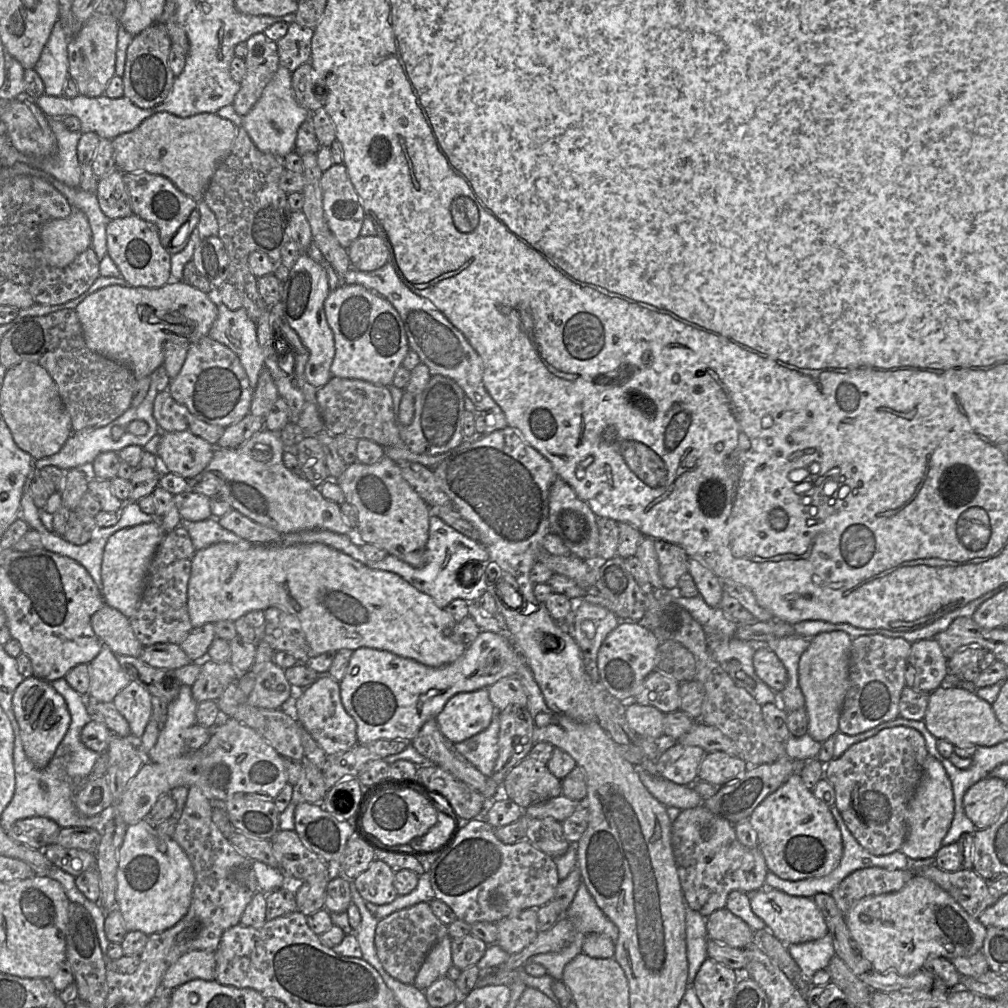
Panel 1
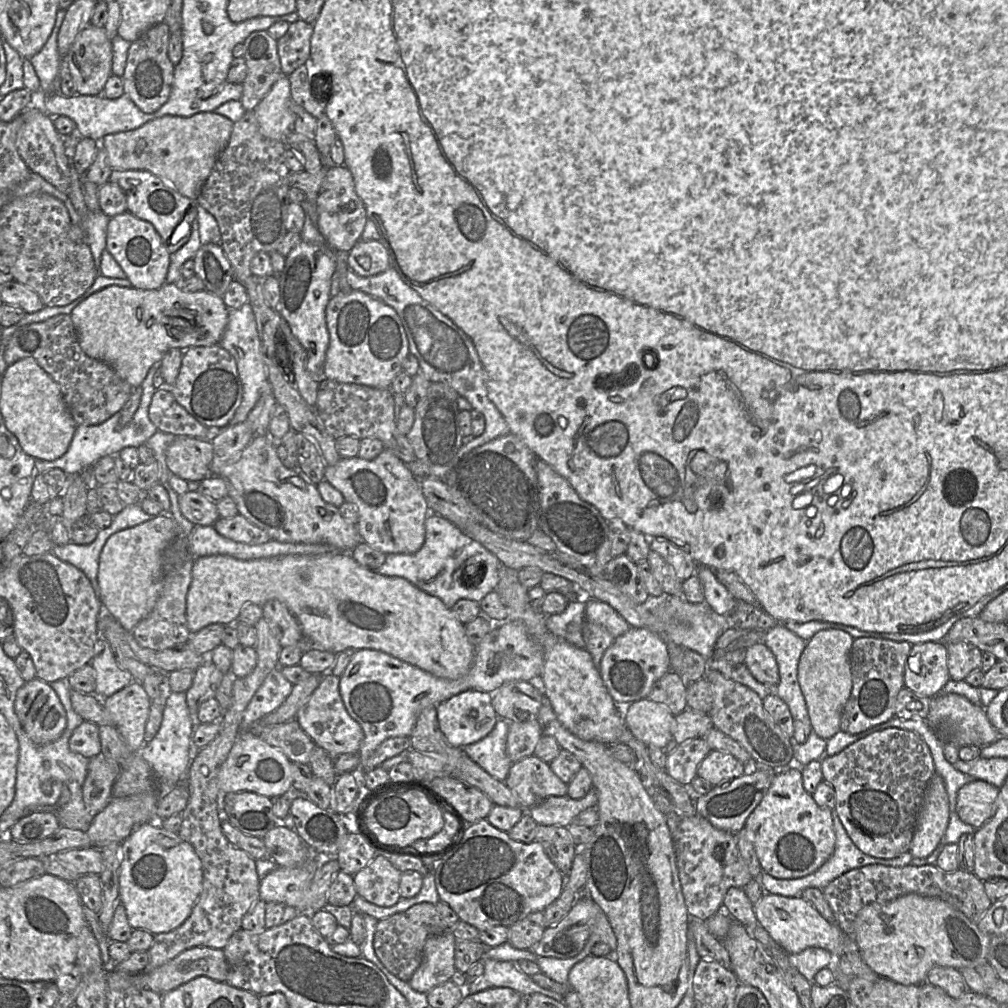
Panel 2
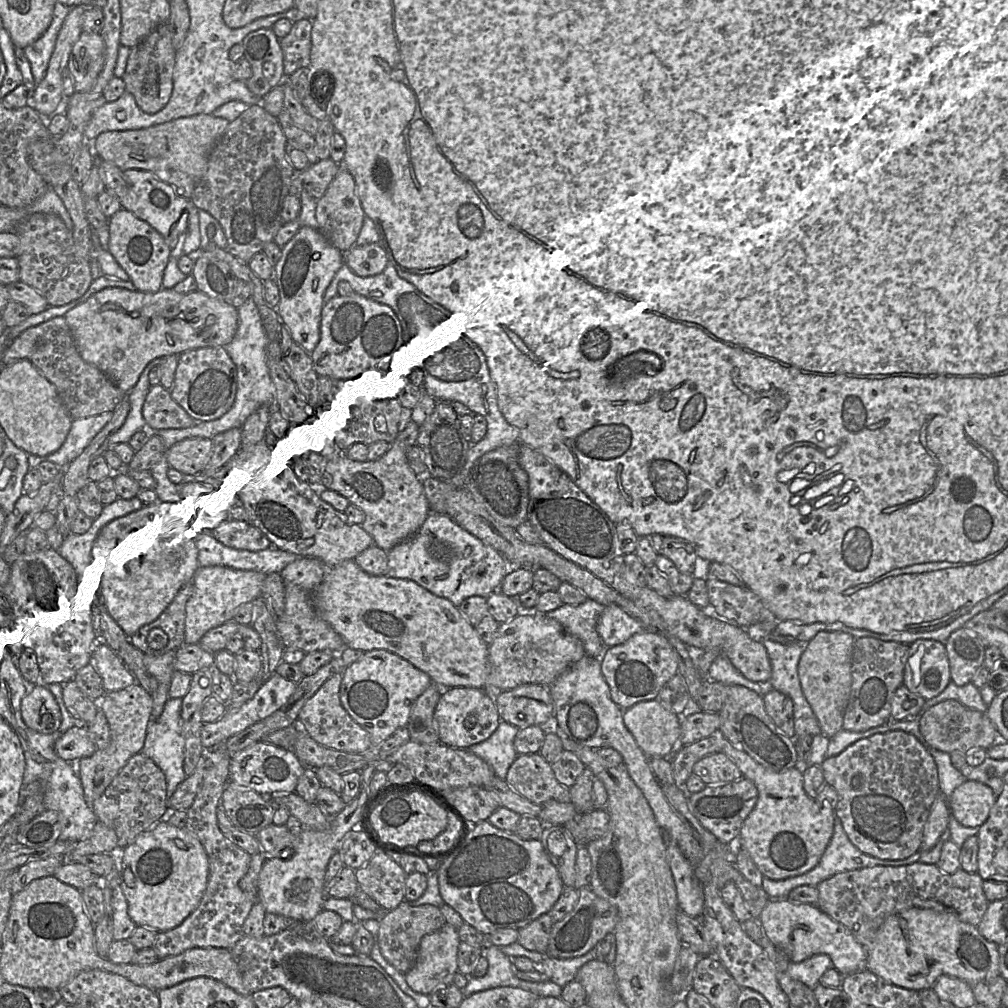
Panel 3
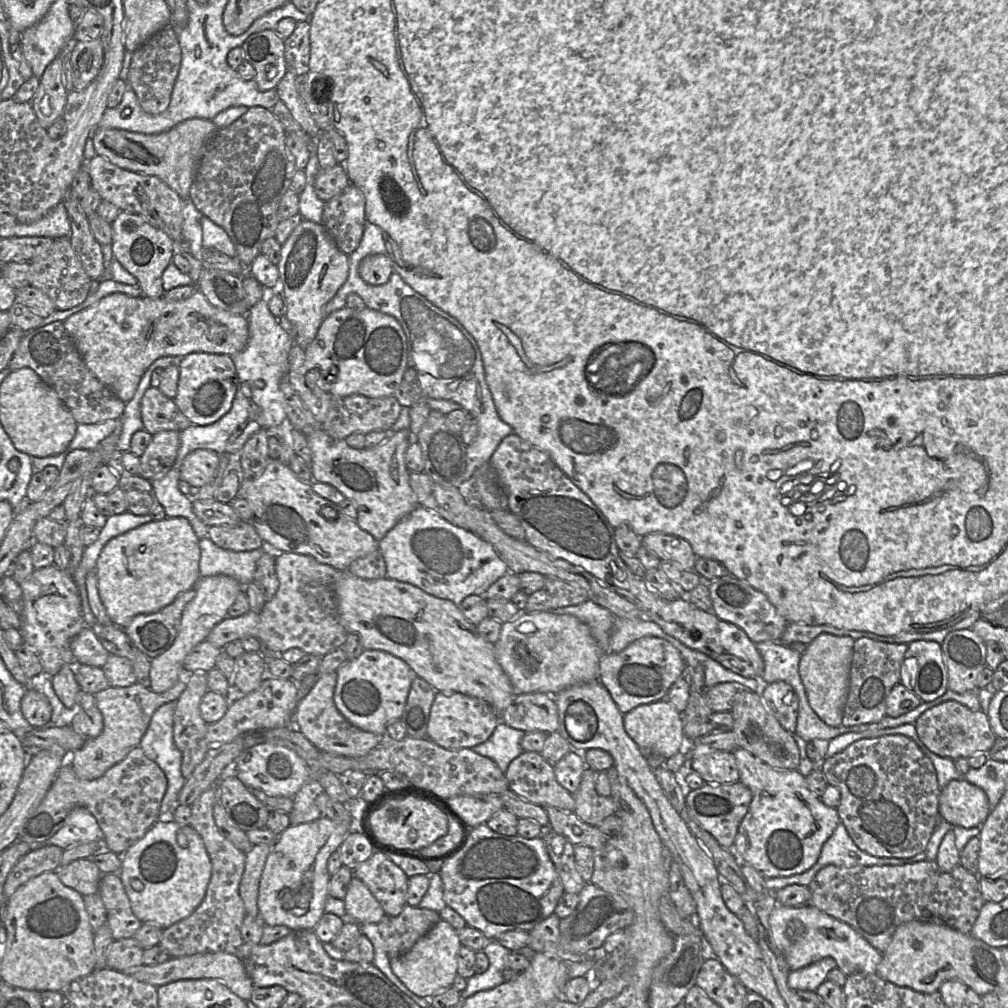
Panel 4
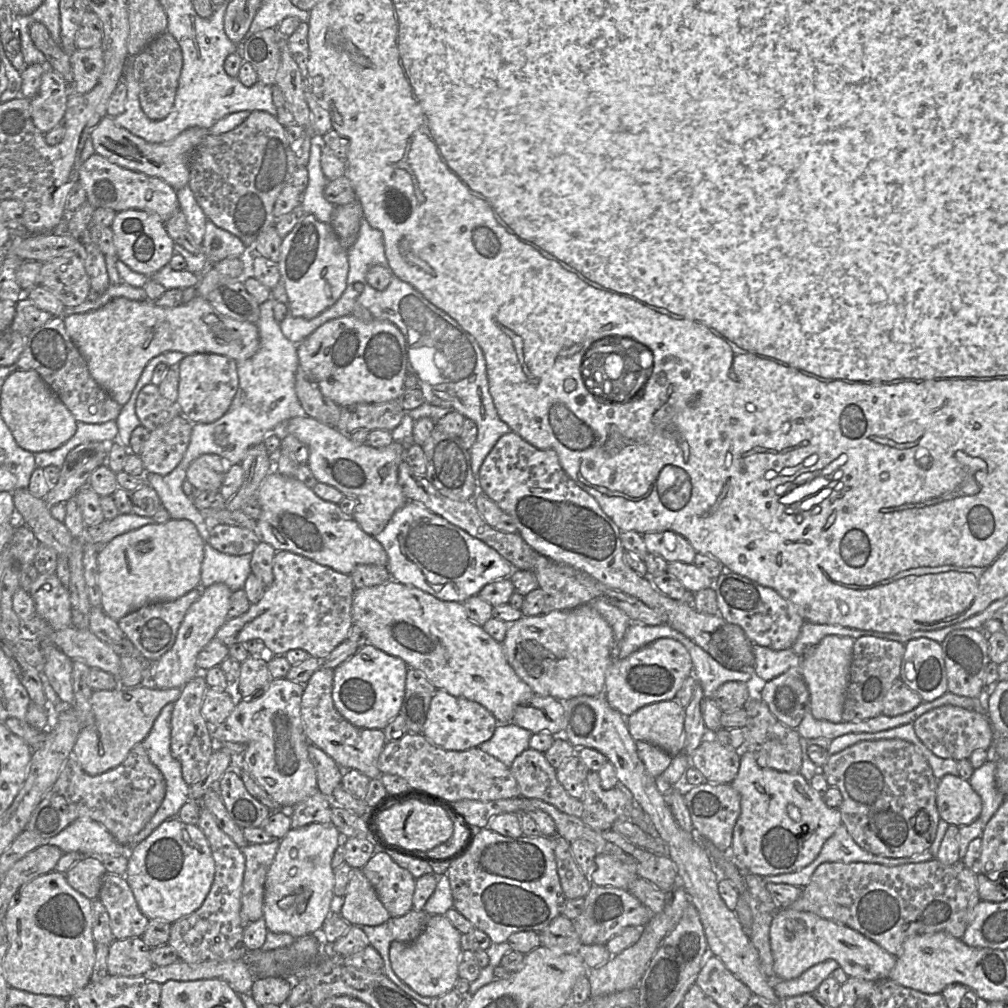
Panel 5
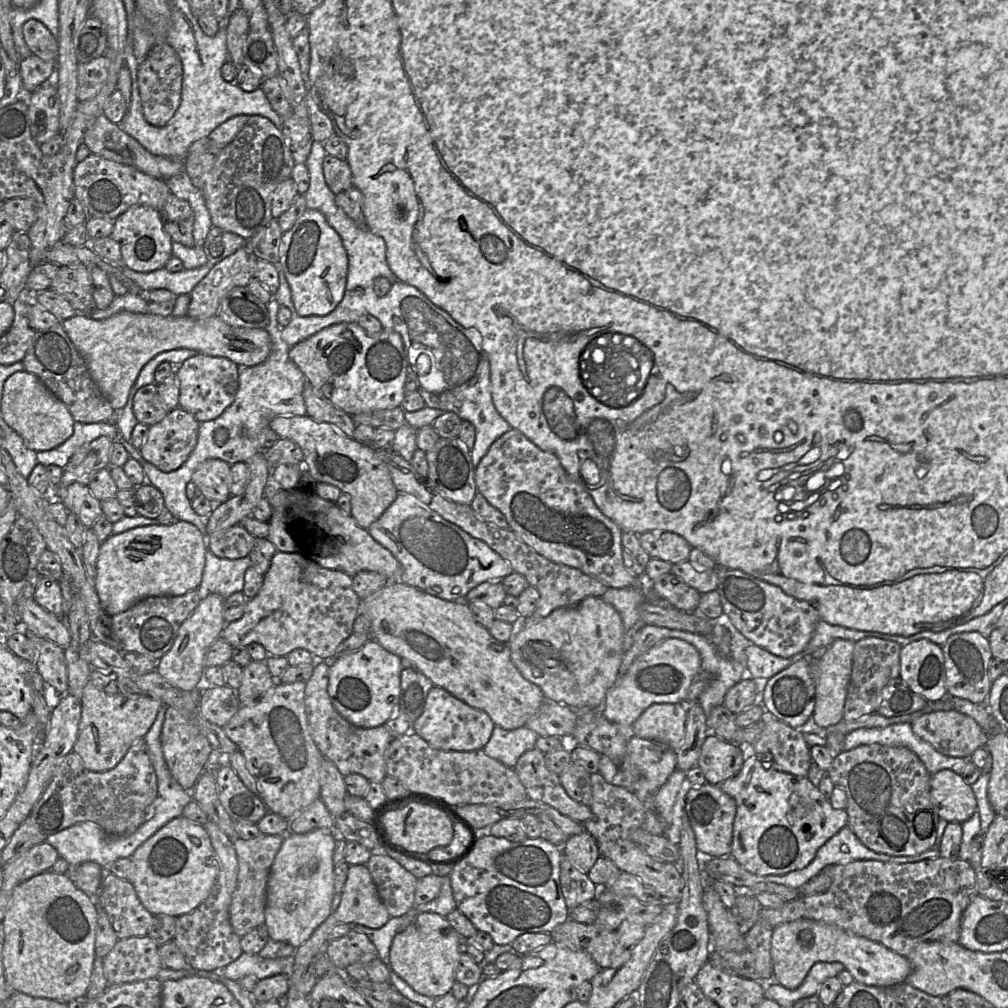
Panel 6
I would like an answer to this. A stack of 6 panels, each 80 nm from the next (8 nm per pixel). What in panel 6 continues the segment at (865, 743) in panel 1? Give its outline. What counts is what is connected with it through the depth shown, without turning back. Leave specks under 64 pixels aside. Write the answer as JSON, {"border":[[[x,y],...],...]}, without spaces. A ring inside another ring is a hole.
{"border":[[[880,744],[861,745],[836,756],[826,775],[836,787],[845,791],[848,826],[867,848],[889,856],[915,856],[934,848],[940,817],[930,792],[932,775],[910,749]],[[920,811],[930,812],[933,818],[932,832],[926,838],[921,838],[914,830],[914,819]]]}

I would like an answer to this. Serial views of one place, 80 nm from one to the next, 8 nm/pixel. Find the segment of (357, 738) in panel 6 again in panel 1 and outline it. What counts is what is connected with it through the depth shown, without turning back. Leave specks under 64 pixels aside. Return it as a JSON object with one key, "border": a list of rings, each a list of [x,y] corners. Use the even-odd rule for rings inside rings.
{"border":[[[320,674],[313,684],[303,689],[295,701],[293,715],[327,755],[343,753],[358,744],[357,724],[342,704],[340,682],[329,674]]]}

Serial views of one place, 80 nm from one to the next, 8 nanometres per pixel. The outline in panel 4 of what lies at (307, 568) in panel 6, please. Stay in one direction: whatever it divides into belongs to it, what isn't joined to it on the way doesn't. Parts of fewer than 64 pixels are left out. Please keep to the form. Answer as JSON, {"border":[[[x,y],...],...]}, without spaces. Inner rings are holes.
{"border":[[[290,552],[281,553],[275,559],[275,570],[279,589],[276,595],[266,602],[263,610],[260,613],[249,611],[237,618],[226,617],[212,629],[206,641],[219,649],[224,649],[232,641],[255,637],[261,641],[264,650],[276,656],[281,656],[282,653],[297,648],[305,654],[324,657],[340,648],[349,634],[340,622],[335,593],[336,584],[344,571],[338,571],[329,565],[321,564],[311,556]]]}

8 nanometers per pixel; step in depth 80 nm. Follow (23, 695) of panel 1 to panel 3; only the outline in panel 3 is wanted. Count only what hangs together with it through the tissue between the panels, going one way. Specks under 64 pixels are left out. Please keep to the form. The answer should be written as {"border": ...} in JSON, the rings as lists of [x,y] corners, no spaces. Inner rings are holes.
{"border":[[[43,683],[28,684],[28,692],[22,697],[20,711],[24,723],[43,734],[59,730],[62,721],[59,705]]]}

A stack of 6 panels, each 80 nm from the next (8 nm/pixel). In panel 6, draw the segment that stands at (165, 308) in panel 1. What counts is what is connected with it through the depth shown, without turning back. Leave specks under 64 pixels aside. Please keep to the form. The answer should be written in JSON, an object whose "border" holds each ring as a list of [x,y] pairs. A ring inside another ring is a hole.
{"border":[[[120,312],[104,320],[94,320],[84,315],[74,315],[63,320],[62,327],[83,358],[89,375],[115,412],[122,410],[127,403],[141,369],[156,355],[174,349],[190,349],[198,354],[225,357],[238,366],[251,367],[264,362],[271,351],[271,340],[265,329],[232,327],[218,316],[195,319],[188,315],[175,317],[159,316],[150,313]]]}

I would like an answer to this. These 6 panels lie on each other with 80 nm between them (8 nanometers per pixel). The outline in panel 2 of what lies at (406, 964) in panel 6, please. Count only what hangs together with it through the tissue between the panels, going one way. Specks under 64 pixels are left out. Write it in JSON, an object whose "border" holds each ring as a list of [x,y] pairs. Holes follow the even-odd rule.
{"border":[[[450,928],[426,940],[422,962],[408,981],[415,991],[427,994],[434,987],[452,978],[457,970],[456,942],[457,939]]]}

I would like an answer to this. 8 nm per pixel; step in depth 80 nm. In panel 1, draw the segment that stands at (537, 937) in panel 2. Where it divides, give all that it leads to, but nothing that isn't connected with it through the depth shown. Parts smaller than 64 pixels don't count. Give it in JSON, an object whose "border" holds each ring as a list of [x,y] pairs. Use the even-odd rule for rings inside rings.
{"border":[[[528,908],[519,914],[498,921],[497,944],[508,954],[521,952],[538,936],[538,908]]]}

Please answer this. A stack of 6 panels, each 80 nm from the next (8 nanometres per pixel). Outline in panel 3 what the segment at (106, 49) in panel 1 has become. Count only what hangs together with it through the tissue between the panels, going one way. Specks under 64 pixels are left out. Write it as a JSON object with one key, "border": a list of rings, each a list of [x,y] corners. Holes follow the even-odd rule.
{"border":[[[83,32],[72,48],[67,65],[67,69],[71,72],[74,79],[76,92],[88,92],[92,89],[103,69],[104,62],[105,44],[100,33]]]}

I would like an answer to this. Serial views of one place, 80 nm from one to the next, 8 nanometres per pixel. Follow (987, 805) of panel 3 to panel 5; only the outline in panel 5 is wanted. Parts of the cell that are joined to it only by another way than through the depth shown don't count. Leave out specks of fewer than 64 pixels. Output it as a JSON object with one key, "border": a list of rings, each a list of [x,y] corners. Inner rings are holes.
{"border":[[[950,774],[938,782],[936,805],[940,818],[958,827],[973,823],[982,810],[981,798],[970,783]]]}

